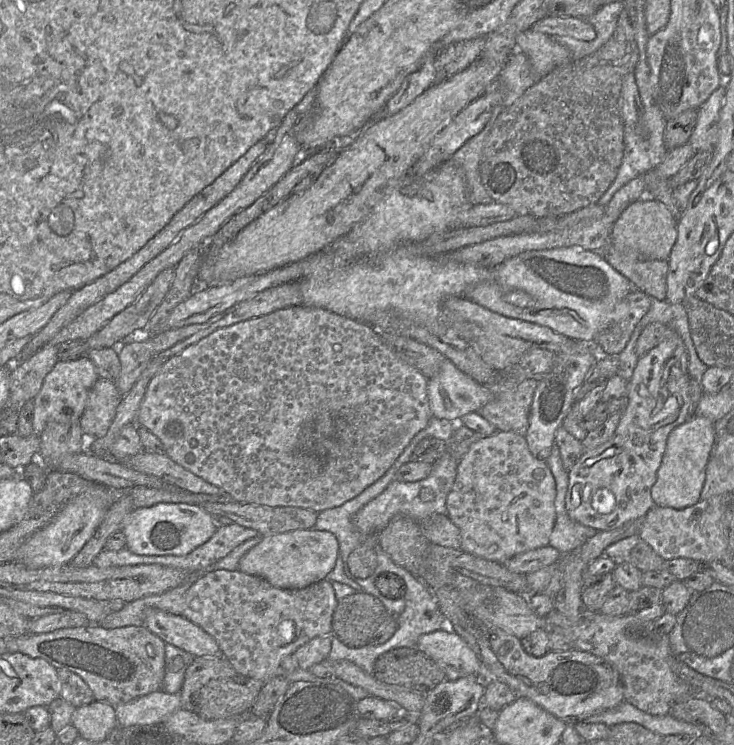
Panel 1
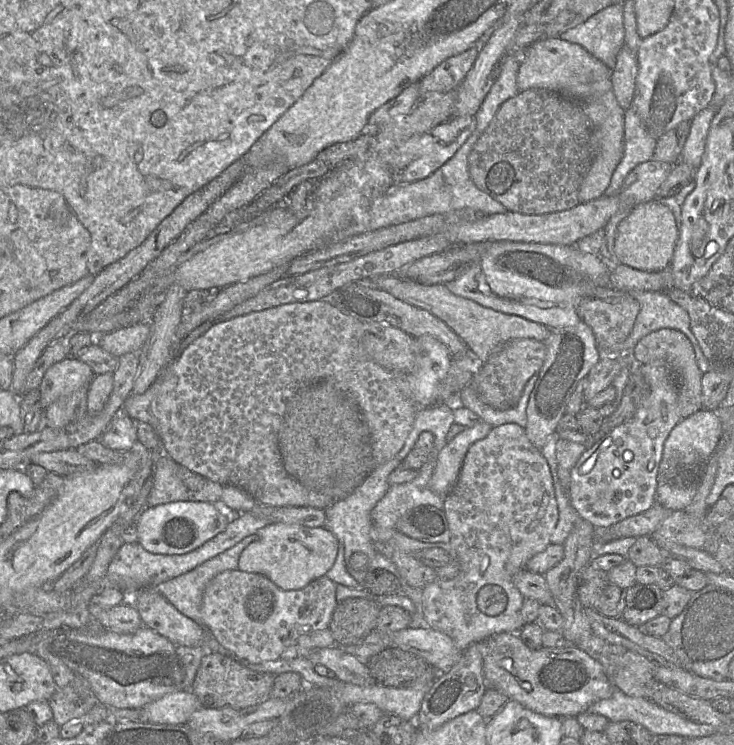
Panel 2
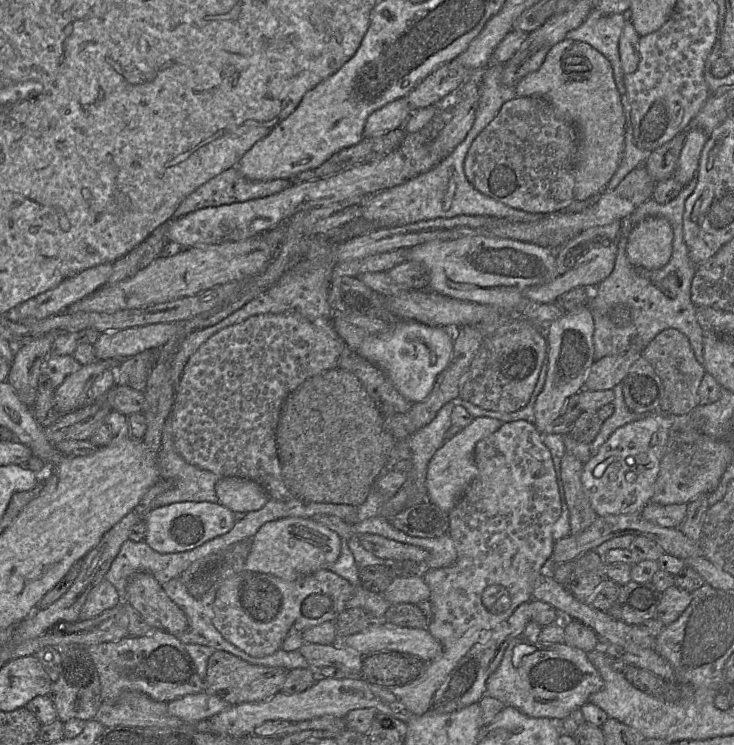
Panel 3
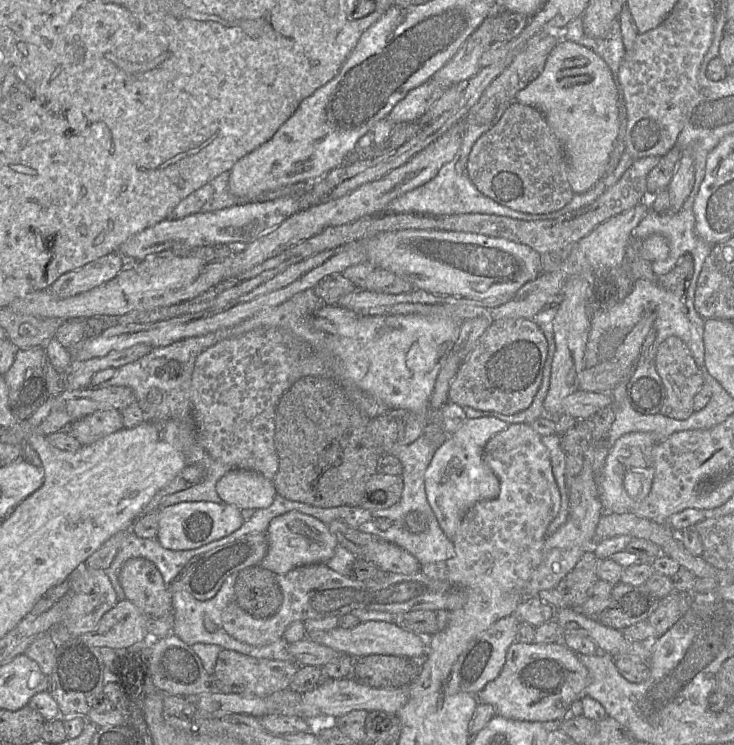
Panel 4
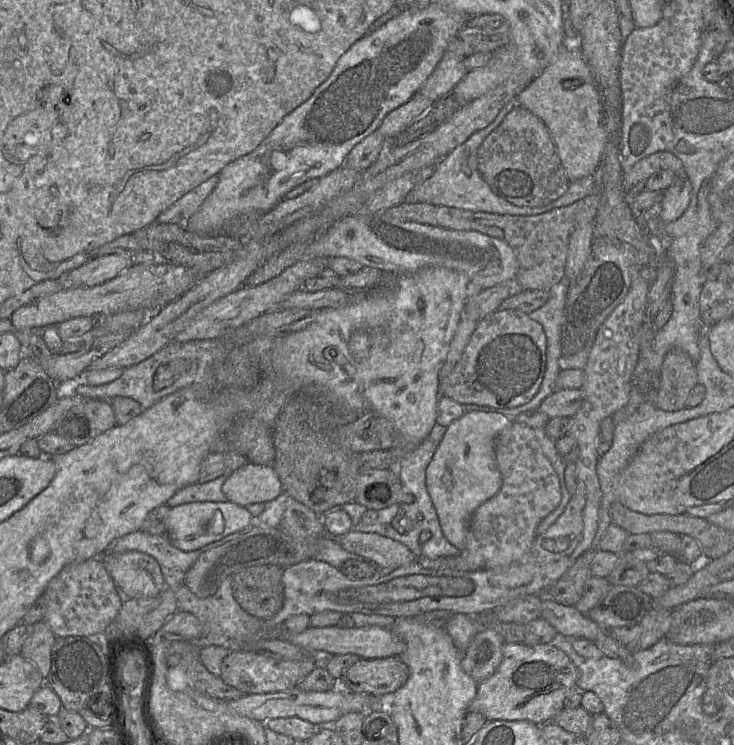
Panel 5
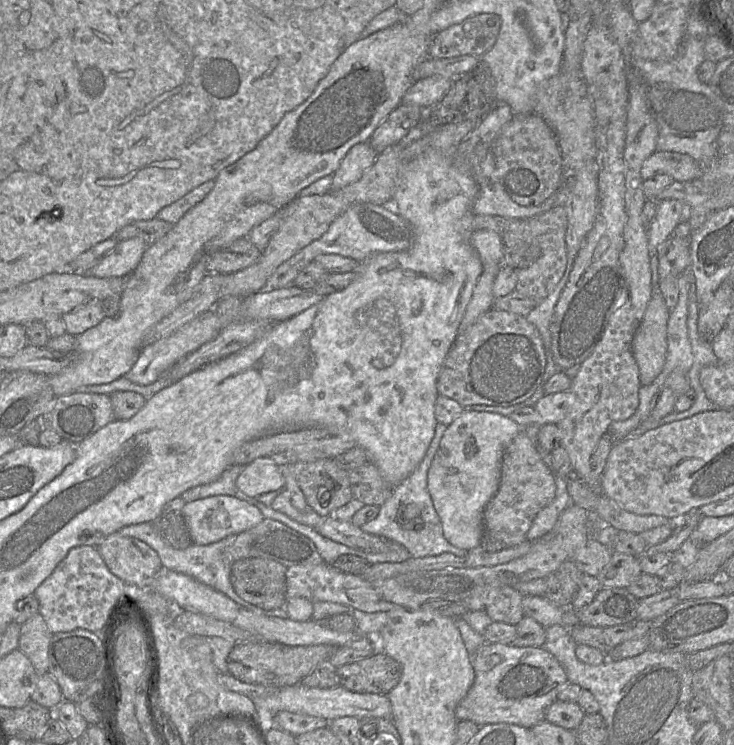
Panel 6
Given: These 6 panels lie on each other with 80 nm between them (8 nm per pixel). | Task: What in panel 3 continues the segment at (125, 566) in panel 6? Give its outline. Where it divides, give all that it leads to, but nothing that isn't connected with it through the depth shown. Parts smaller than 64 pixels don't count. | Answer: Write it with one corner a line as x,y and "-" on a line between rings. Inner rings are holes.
140,572
129,578
124,600
132,605
153,629
180,636
188,628
185,613
168,597
162,585
150,573

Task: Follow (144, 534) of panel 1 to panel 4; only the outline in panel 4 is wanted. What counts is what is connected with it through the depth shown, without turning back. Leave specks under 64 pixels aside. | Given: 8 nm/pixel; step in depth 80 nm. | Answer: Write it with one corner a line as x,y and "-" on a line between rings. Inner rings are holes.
209,501
180,502
159,510
159,528
156,539
166,549
195,549
230,535
244,522
240,509
230,504

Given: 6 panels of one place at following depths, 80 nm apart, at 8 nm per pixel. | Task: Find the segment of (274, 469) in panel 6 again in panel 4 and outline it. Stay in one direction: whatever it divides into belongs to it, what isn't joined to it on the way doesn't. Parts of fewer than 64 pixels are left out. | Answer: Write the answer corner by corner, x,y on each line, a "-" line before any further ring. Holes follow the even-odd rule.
232,469
216,484
223,503
242,509
269,507
277,495
273,481
251,470

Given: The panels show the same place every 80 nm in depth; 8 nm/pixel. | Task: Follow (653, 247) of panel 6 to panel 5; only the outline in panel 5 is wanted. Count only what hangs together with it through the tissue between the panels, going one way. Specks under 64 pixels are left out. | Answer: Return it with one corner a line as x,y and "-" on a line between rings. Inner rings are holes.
686,174
676,177
664,191
659,219
663,223
669,223
681,217
689,205
691,193
692,186

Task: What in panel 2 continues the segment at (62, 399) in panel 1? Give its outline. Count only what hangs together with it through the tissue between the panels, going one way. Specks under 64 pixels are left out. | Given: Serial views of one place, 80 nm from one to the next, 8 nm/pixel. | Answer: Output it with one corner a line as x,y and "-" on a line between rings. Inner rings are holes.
70,355
50,366
39,387
44,412
38,428
47,426
46,409
51,403
84,385
90,385
94,376
95,373
89,365

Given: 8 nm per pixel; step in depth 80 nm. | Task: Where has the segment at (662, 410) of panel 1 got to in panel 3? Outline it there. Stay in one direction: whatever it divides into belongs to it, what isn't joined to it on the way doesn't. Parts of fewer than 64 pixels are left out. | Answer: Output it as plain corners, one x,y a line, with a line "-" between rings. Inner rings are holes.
653,412
616,429
596,455
583,464
581,482
597,516
640,513
651,501
661,459
672,434
671,421
662,412

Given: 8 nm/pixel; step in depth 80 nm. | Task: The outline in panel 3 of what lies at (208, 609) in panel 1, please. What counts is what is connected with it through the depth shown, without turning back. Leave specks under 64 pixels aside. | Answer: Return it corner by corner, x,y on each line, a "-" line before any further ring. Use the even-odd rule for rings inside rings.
329,569
318,570
294,581
285,581
268,573
243,571
229,576
219,585
213,603
212,623
228,642
251,656
263,657
276,652
290,633
334,621
346,609
346,602
352,597
355,588
355,585
-
251,577
270,582
281,594
281,607
269,621
255,620
242,607
241,585

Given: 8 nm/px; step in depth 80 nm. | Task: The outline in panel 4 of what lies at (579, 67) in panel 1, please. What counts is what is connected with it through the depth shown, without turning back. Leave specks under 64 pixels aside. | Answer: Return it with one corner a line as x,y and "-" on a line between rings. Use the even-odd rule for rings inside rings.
513,101
500,120
473,145
467,174
485,196
513,210
544,214
566,206
573,197
560,141
536,108

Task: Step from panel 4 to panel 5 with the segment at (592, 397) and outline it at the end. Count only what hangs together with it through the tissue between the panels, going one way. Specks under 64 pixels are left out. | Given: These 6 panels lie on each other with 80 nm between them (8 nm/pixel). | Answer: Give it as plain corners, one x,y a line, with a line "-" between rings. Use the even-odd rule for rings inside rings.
581,389
558,390
547,396
539,411
549,419
555,417
573,417
581,408
585,393

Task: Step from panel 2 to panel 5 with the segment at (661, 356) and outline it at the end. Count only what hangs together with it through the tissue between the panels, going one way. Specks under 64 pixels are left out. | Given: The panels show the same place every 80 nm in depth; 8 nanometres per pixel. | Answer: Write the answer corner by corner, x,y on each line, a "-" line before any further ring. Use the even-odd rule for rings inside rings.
678,348
670,349
665,355
660,380
655,406
666,412
684,409
691,390
699,384
696,365

